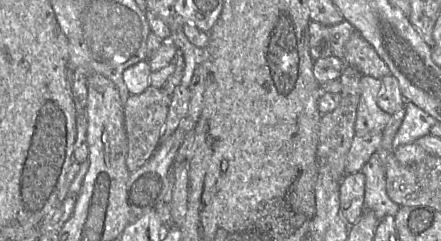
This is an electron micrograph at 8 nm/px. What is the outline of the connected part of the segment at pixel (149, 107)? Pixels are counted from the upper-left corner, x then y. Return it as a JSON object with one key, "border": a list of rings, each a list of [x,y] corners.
{"border":[[[149,85],[143,92],[130,95],[124,103],[124,123],[127,136],[128,150],[126,166],[133,172],[142,166],[160,145],[160,134],[164,127],[171,96],[163,88]]]}

